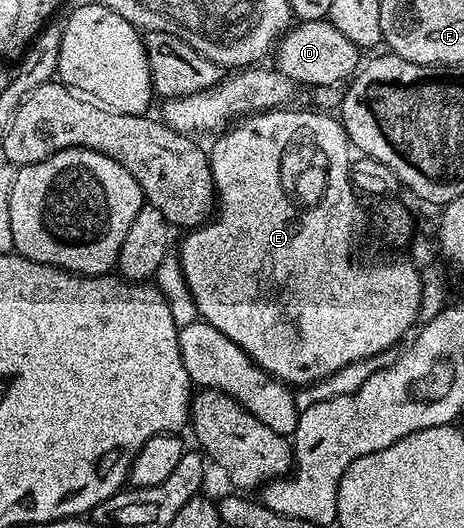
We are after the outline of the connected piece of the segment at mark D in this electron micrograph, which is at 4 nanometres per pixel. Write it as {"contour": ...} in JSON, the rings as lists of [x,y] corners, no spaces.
{"contour":[[[301,21],[293,24],[280,38],[274,50],[274,65],[297,86],[336,87],[341,84],[339,81],[347,82],[357,72],[360,56],[360,46],[346,39],[346,35],[342,35],[331,21]]]}

